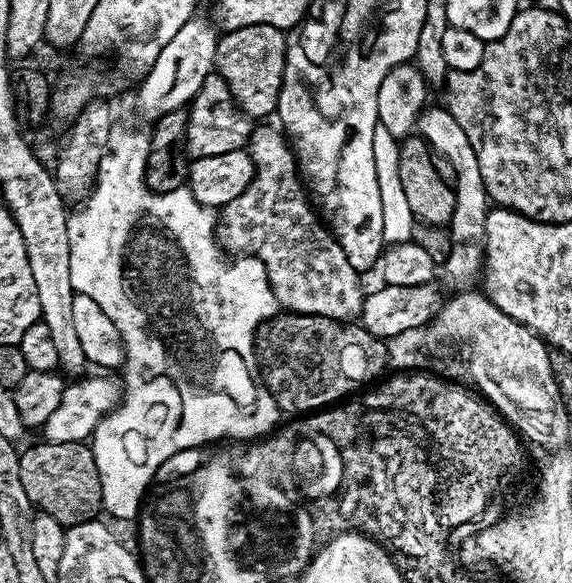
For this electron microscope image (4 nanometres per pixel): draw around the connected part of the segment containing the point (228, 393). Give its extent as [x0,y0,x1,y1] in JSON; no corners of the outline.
[67,124,281,522]

